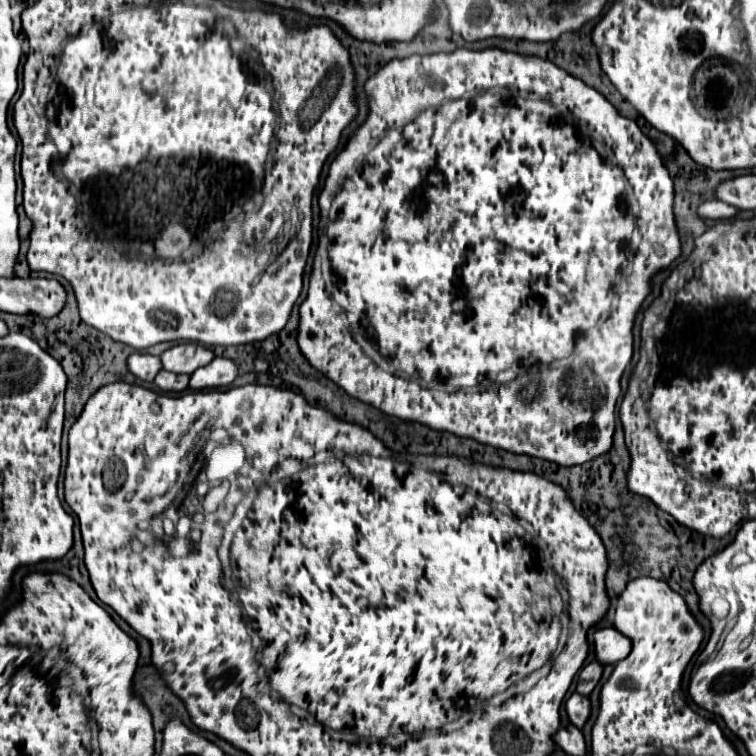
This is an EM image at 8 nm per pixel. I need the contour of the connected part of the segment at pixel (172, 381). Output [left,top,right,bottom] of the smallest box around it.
[155,371,189,391]

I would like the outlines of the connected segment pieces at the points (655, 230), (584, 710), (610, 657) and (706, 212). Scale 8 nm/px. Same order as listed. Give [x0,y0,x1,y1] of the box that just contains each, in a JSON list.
[[297,49,681,467],[565,693,591,727],[593,627,631,665],[697,199,737,221]]

